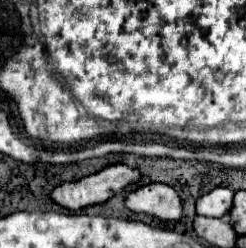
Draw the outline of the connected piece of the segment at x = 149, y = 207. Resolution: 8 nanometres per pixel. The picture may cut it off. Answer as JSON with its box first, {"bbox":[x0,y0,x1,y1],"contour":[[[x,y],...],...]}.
{"bbox":[126,183,182,221],"contour":[[[150,183],[132,191],[126,199],[126,207],[136,213],[148,213],[164,221],[178,221],[182,217],[180,195],[162,183]]]}

